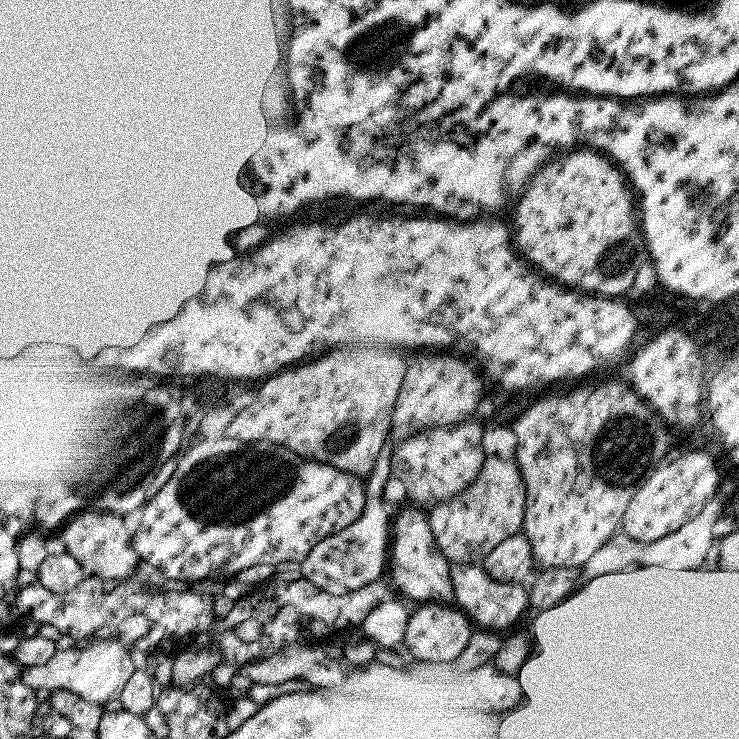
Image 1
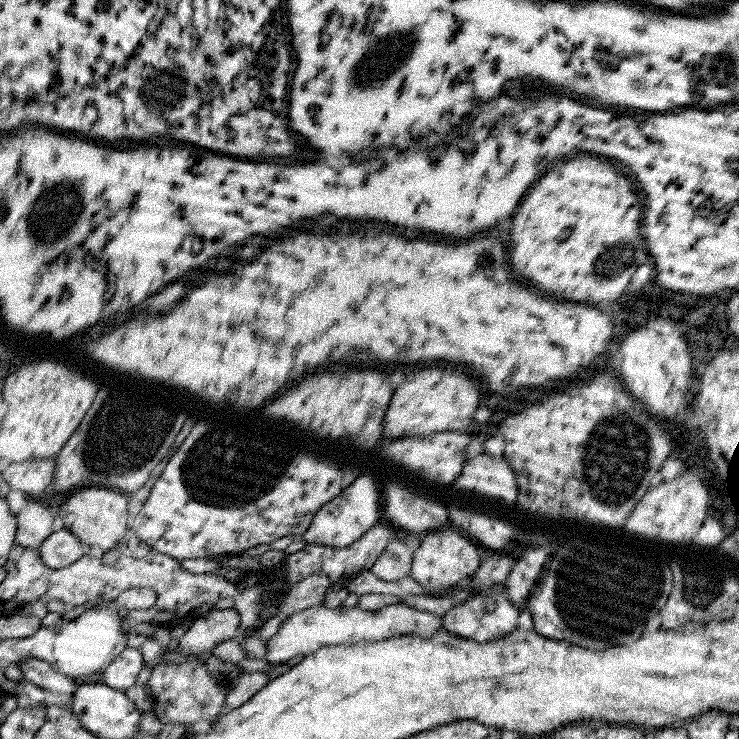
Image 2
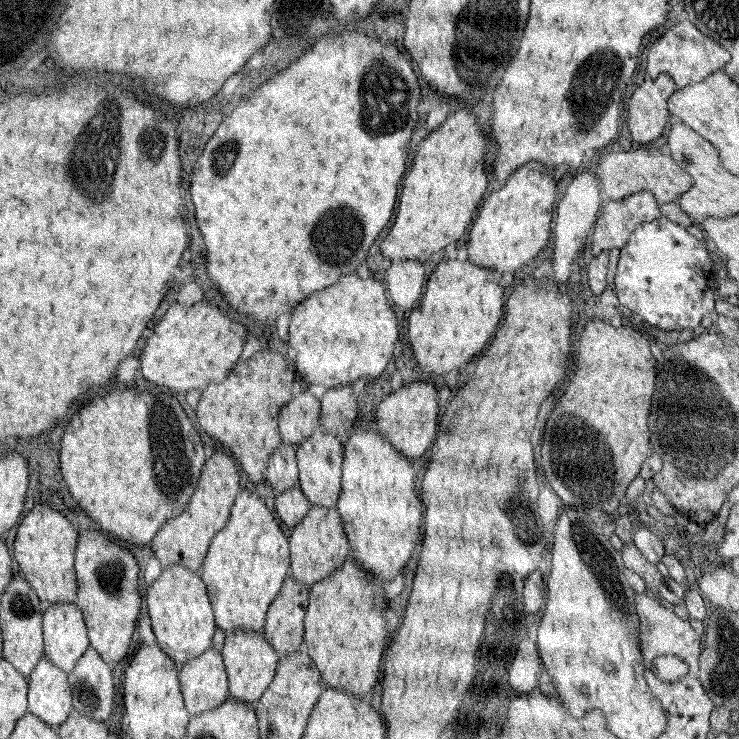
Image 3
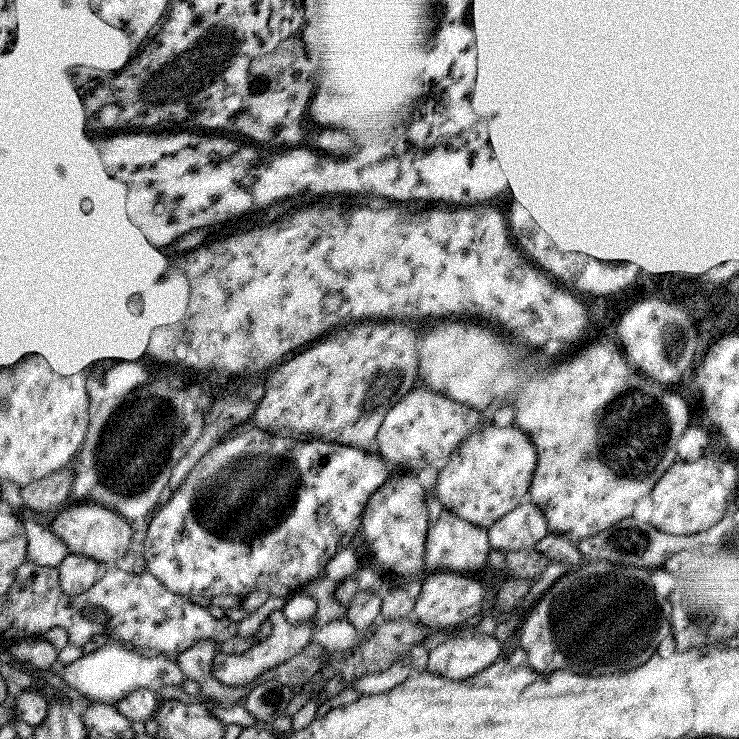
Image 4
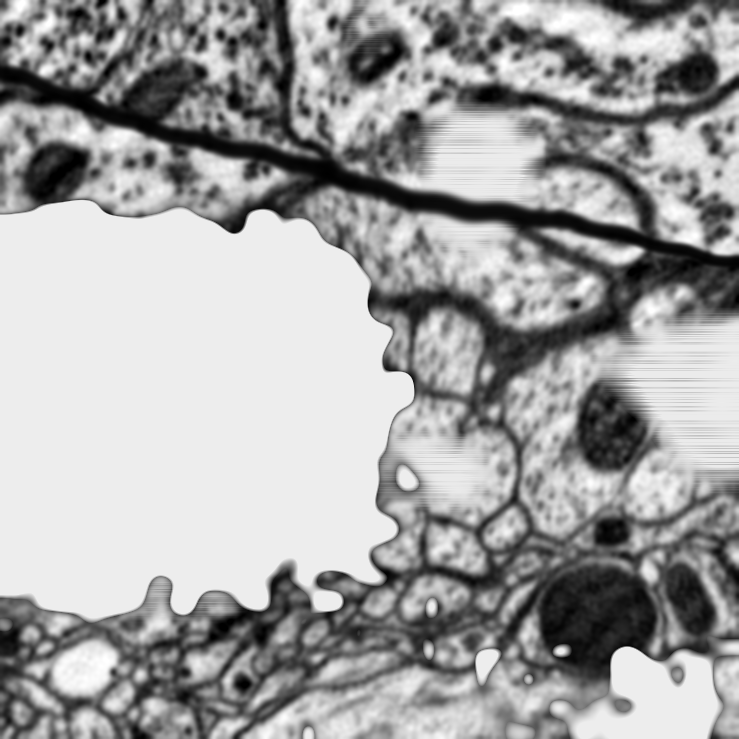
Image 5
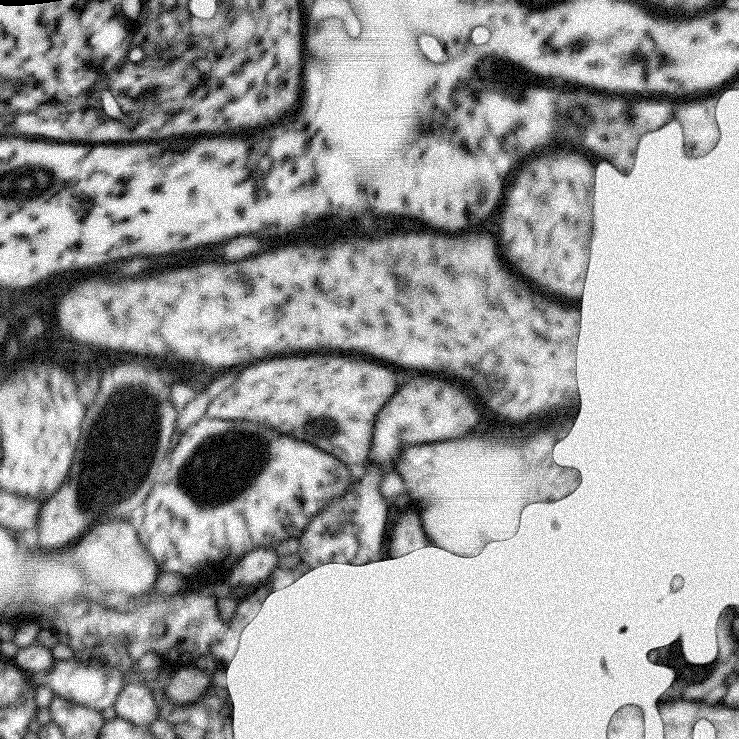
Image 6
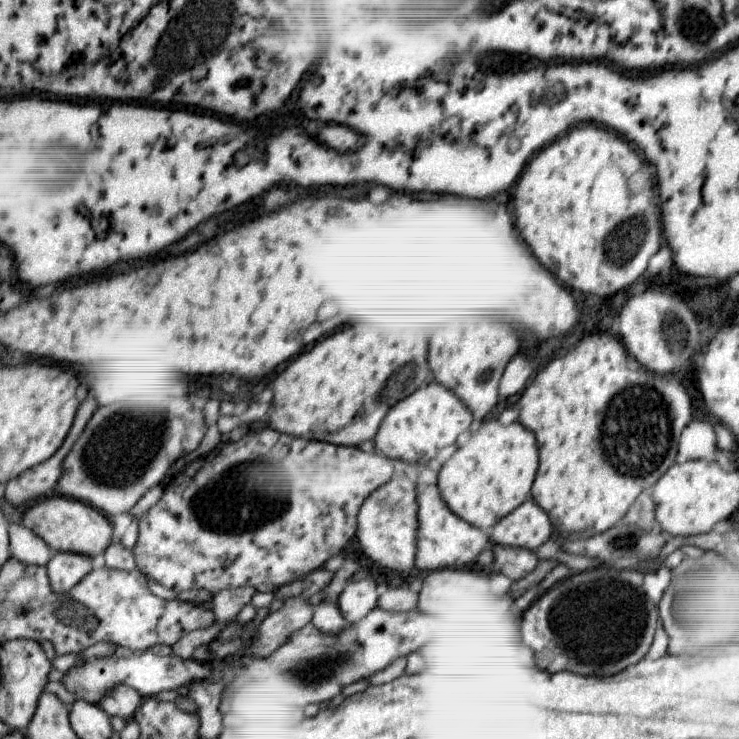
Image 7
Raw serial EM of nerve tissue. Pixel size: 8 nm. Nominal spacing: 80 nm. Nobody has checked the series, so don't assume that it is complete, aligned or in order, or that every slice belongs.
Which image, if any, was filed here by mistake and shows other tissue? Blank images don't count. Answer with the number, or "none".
3

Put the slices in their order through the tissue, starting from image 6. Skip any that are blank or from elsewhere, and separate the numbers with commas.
6, 1, 2, 5, 4, 7

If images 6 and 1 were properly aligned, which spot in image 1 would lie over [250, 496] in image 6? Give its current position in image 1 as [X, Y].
[256, 520]

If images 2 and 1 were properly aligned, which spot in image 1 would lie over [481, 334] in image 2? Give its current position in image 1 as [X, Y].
[491, 313]

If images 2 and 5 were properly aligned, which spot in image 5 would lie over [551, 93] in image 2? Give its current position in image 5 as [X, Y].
[513, 108]

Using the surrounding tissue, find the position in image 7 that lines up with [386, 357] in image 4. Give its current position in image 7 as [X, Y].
[389, 360]

